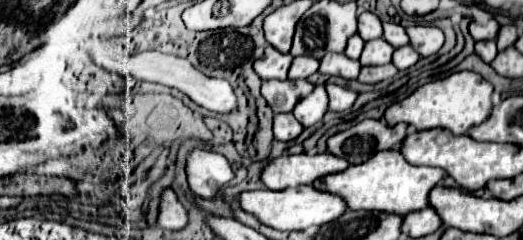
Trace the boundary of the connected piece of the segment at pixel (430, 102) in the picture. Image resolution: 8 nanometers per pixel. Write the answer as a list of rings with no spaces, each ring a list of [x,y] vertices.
[[[454,72],[448,78],[428,82],[414,90],[408,98],[392,104],[384,112],[384,120],[388,126],[398,122],[406,122],[416,130],[430,130],[430,128],[446,128],[452,134],[466,134],[468,128],[482,124],[490,116],[490,96],[492,84],[488,84],[476,72]]]

